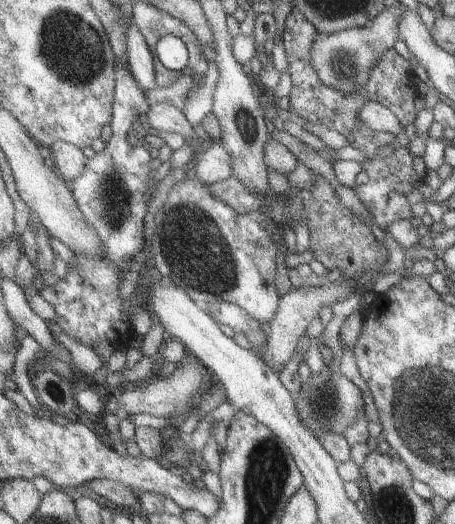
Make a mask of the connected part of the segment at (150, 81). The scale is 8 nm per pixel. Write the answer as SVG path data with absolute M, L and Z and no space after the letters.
M131 24L127 29L127 62L137 84L144 92L152 89L155 84L153 56L155 52L148 47L138 28Z

